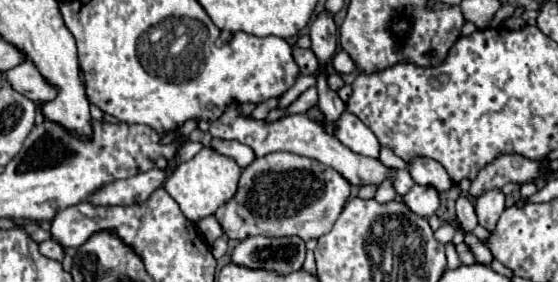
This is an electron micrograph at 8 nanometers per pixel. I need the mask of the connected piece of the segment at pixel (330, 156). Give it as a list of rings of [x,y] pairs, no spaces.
[[[232,101],[224,109],[224,113],[214,123],[210,123],[210,133],[212,133],[212,137],[218,137],[218,139],[236,139],[244,145],[250,145],[254,149],[256,157],[264,157],[264,155],[274,153],[274,151],[290,151],[296,155],[316,159],[316,161],[336,169],[352,185],[368,185],[368,183],[380,185],[386,177],[390,177],[394,181],[398,195],[406,195],[408,187],[414,185],[414,181],[412,181],[412,177],[408,177],[406,169],[392,171],[390,167],[386,167],[378,159],[370,159],[370,157],[364,157],[364,155],[350,151],[346,145],[336,141],[334,135],[326,133],[324,127],[316,125],[314,121],[308,121],[308,117],[304,117],[304,115],[286,115],[286,117],[280,117],[276,121],[264,121],[264,119],[254,119],[250,115],[242,115],[240,105],[236,101]]]

